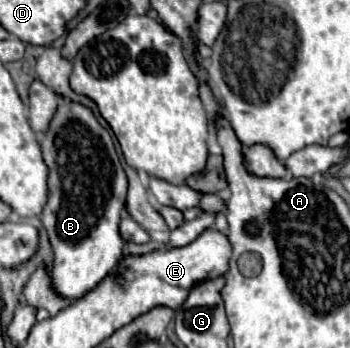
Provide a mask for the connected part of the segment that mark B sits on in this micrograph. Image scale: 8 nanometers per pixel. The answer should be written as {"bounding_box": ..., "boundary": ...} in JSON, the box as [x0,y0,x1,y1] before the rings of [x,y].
{"bounding_box":[41,101,127,301],"boundary":[[[63,101],[57,109],[43,135],[41,149],[43,161],[49,167],[49,199],[41,221],[53,249],[53,265],[49,269],[51,289],[59,297],[75,301],[115,271],[123,257],[119,213],[125,207],[127,177],[107,129],[97,123],[87,107],[71,101]]]}

